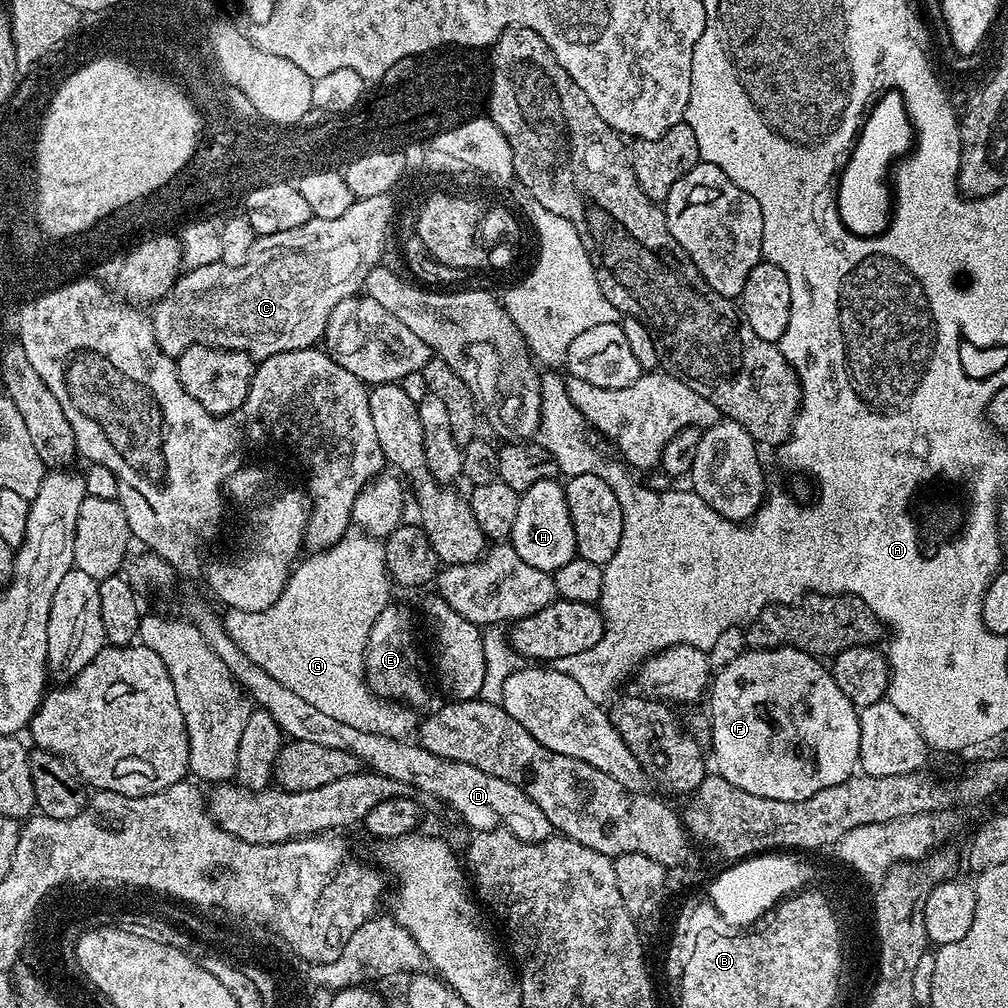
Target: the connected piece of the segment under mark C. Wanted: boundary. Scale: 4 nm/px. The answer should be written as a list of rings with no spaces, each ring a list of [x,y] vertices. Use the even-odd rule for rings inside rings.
[[[388,195],[375,196],[374,198],[366,198],[365,200],[353,199],[352,204],[346,210],[346,214],[341,214],[339,218],[322,218],[321,220],[313,218],[294,230],[282,230],[282,234],[257,236],[254,246],[250,250],[246,262],[242,262],[242,266],[226,266],[217,262],[210,266],[198,266],[197,268],[185,271],[177,279],[169,292],[155,303],[153,308],[156,309],[151,309],[150,315],[152,318],[154,338],[161,350],[173,358],[182,355],[190,346],[208,344],[211,348],[233,348],[239,352],[245,352],[247,356],[251,356],[253,361],[256,362],[270,358],[274,354],[282,354],[290,350],[302,350],[303,348],[319,345],[324,339],[324,331],[326,330],[326,322],[330,318],[330,310],[334,310],[334,306],[338,306],[338,302],[357,295],[364,287],[366,274],[370,274],[370,270],[377,267],[385,259],[386,254],[380,251],[380,240],[390,240]]]

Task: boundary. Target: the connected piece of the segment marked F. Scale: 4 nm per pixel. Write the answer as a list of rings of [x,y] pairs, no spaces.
[[[753,648],[746,650],[738,658],[734,658],[734,662],[730,662],[726,667],[719,669],[713,675],[710,681],[710,691],[707,693],[706,701],[708,700],[708,716],[712,719],[712,754],[710,750],[710,760],[716,763],[715,771],[719,773],[726,781],[732,782],[734,786],[738,786],[741,790],[746,790],[749,794],[762,795],[764,798],[770,799],[786,799],[786,800],[800,800],[809,799],[811,795],[818,793],[818,790],[825,790],[828,786],[835,786],[838,783],[846,780],[849,776],[857,771],[860,762],[860,713],[857,708],[850,702],[850,698],[846,698],[846,694],[842,694],[842,690],[838,690],[838,682],[834,682],[831,671],[827,667],[824,668],[819,659],[811,656],[809,652],[803,652],[797,648]]]

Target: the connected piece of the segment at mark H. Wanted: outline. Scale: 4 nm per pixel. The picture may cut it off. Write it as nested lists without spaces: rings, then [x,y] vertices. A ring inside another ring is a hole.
[[[559,479],[534,482],[530,490],[520,493],[518,515],[514,518],[510,543],[522,562],[549,574],[566,566],[566,562],[577,559],[574,526],[566,506],[564,484]]]

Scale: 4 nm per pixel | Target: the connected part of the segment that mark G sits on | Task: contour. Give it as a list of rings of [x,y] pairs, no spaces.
[[[350,530],[325,552],[305,555],[293,567],[292,575],[288,577],[274,606],[261,612],[234,608],[225,611],[222,619],[226,634],[237,643],[247,658],[266,670],[282,686],[289,687],[303,701],[322,710],[327,717],[346,722],[347,725],[367,733],[407,741],[418,728],[418,716],[412,713],[415,711],[399,702],[385,702],[368,689],[368,681],[364,679],[364,651],[368,645],[370,630],[374,622],[378,622],[378,614],[382,614],[382,610],[390,602],[388,588],[390,589],[390,577],[383,543],[365,532]]]

